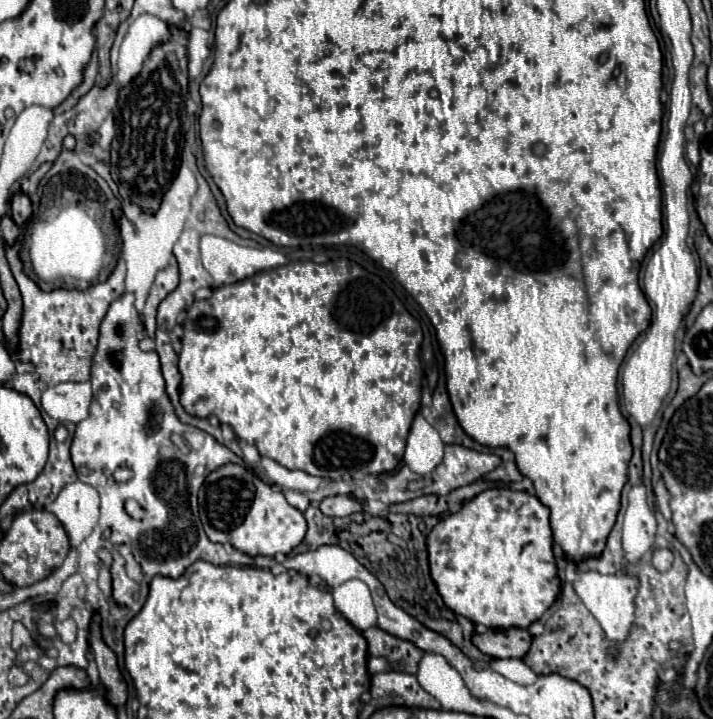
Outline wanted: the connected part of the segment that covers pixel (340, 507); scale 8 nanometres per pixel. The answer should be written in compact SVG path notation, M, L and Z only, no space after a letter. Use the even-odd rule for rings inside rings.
M333 495L333 497L327 497L319 503L321 511L329 517L345 517L345 515L351 515L351 513L357 513L357 511L363 511L363 505L359 499L355 497L347 497L347 495Z

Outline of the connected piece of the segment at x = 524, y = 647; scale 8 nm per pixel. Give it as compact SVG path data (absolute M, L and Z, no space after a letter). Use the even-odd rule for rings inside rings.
M507 629L507 631L487 631L475 635L473 643L495 659L523 659L531 647L533 635L527 629Z

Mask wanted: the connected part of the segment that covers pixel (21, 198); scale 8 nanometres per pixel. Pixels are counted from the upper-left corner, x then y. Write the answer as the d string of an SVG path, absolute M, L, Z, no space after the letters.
M17 193L13 197L13 203L11 203L11 217L17 223L17 227L23 227L29 221L31 213L33 213L33 209L31 209L29 197L23 195L23 193Z

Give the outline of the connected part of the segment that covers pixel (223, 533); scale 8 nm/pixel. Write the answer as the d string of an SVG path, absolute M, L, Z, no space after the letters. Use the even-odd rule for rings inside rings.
M235 463L221 465L205 477L205 483L199 489L199 515L205 533L213 543L231 543L247 555L287 555L307 533L303 513L289 505L281 491L273 491L245 465Z

